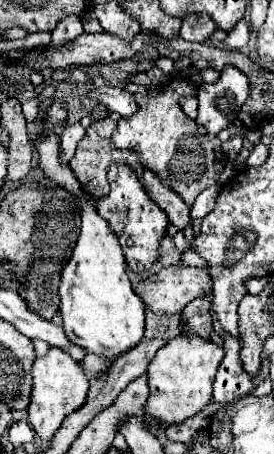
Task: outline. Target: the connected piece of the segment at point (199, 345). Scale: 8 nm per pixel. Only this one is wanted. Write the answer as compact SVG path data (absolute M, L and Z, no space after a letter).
M179 335L171 339L157 351L147 367L149 399L145 405L145 413L165 425L181 423L187 417L197 415L203 407L211 403L211 385L223 355L223 347L211 341L201 341L201 337Z

